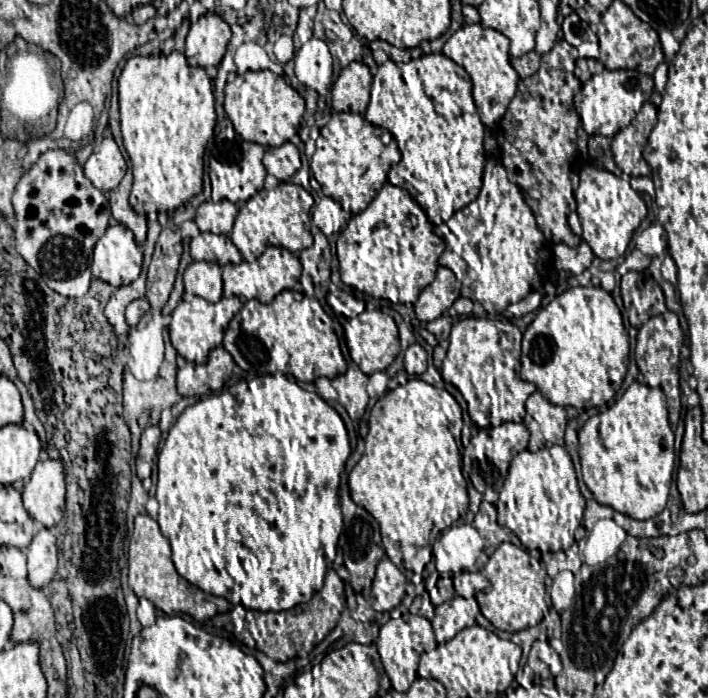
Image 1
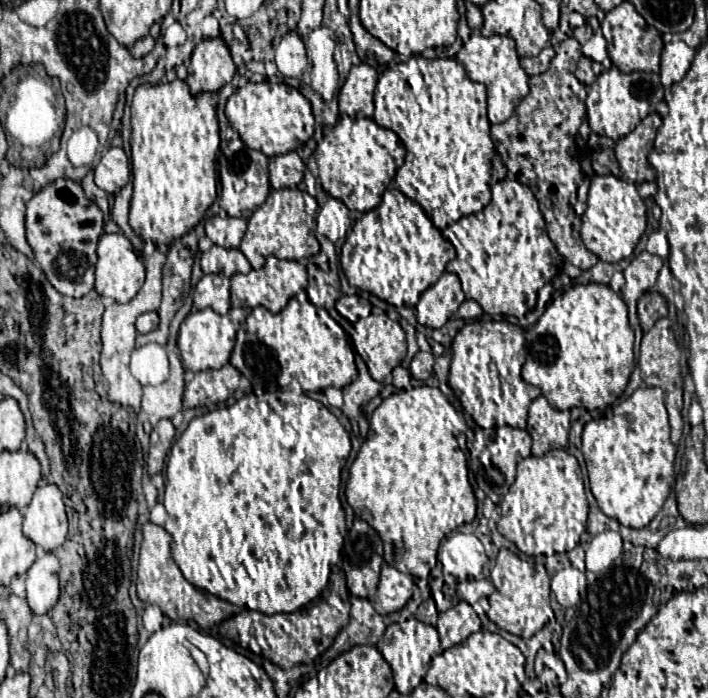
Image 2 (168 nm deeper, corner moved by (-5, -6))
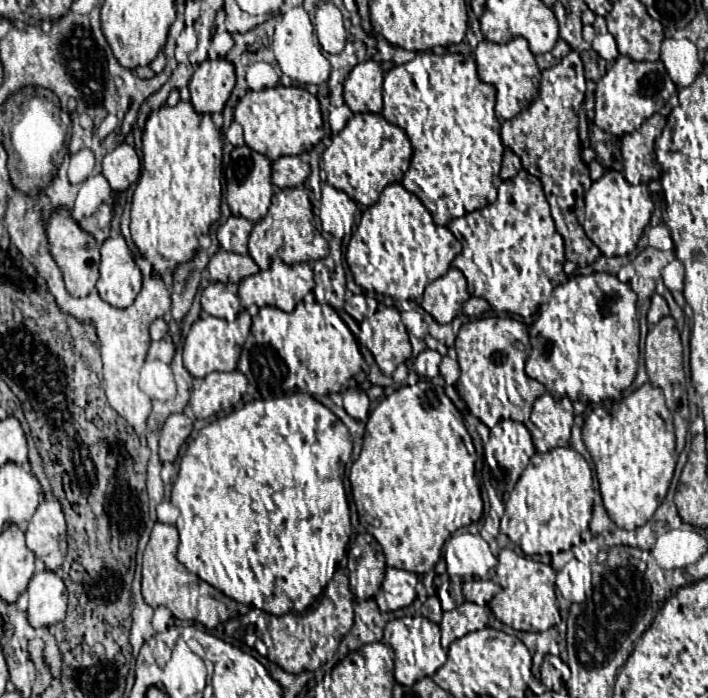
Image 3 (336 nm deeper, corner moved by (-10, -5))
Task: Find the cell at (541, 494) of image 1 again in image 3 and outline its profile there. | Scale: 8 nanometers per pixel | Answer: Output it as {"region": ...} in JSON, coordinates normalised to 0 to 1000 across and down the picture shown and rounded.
{"region":[[[782,642],[768,650],[757,648],[715,719],[706,759],[732,779],[743,797],[805,788],[819,779],[819,765],[836,742],[836,689],[831,662],[811,642]]]}

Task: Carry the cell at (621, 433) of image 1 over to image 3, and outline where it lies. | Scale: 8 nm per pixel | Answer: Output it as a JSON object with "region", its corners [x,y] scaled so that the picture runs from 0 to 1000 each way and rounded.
{"region":[[[918,547],[879,570],[876,579],[856,576],[836,587],[822,610],[822,630],[842,668],[847,708],[864,748],[884,759],[912,751],[941,713],[952,668],[952,610],[938,579],[938,562]]]}

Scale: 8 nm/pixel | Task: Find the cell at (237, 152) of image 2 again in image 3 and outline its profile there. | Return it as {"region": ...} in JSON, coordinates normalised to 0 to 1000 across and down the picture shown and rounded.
{"region":[[[350,209],[331,212],[328,232],[322,235],[316,252],[319,252],[319,289],[331,309],[345,309],[353,318],[364,318],[376,309],[381,284],[387,278],[384,272],[384,255],[381,255],[384,235],[373,221],[364,221],[353,215]]]}

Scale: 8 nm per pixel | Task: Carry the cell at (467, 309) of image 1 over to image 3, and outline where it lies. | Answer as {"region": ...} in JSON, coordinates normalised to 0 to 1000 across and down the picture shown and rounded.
{"region":[[[667,424],[667,427],[661,427],[661,433],[655,436],[655,450],[661,450],[661,453],[681,453],[681,450],[689,447],[689,444],[692,444],[692,436],[689,436],[684,427]]]}

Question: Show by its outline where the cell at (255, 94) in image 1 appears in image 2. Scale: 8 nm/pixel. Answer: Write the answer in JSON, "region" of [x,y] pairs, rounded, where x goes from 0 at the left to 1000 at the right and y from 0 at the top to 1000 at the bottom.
{"region":[[[352,116],[321,142],[318,165],[329,179],[329,185],[335,185],[335,191],[340,193],[343,205],[355,213],[374,219],[377,225],[400,222],[419,213],[442,193],[442,182],[445,182],[436,145],[417,125],[408,125],[403,119]]]}

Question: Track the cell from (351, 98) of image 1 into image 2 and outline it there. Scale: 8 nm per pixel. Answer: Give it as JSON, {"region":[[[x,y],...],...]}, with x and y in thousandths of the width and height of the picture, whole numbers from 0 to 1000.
{"region":[[[516,90],[496,96],[487,122],[479,130],[479,162],[504,168],[527,165],[527,130],[532,125],[532,102]]]}

